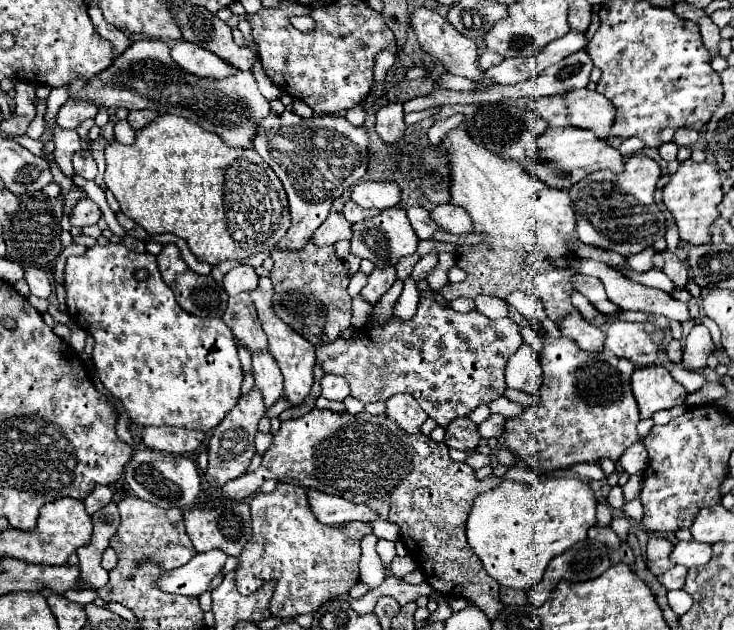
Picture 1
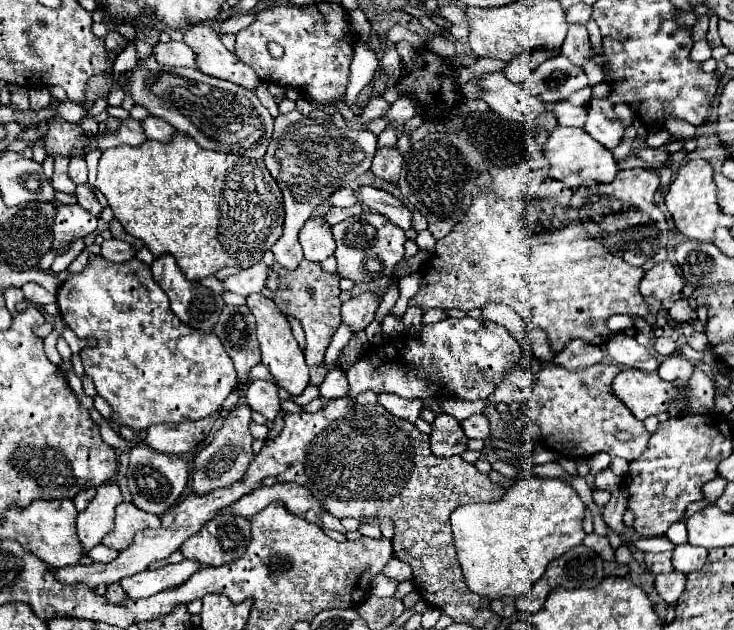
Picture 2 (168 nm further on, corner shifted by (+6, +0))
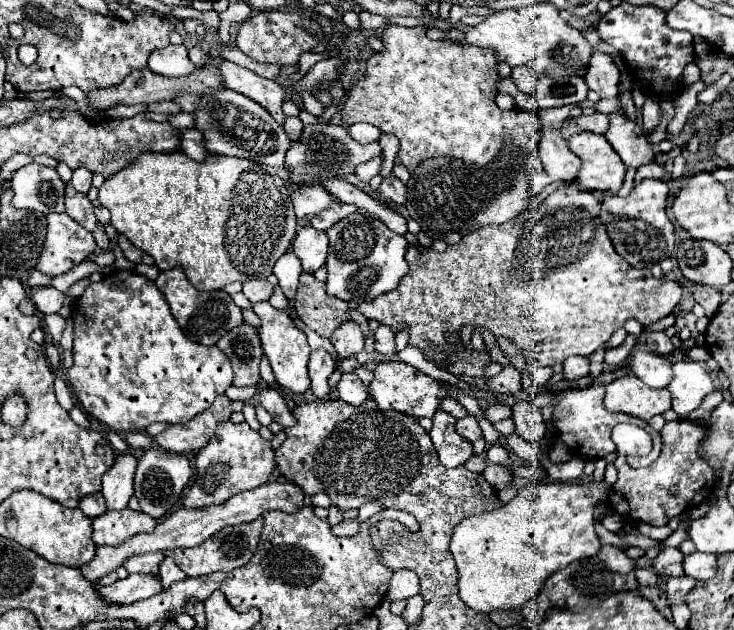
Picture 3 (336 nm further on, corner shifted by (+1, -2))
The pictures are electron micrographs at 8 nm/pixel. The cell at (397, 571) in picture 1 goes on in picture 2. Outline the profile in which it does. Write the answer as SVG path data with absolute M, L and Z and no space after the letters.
M392 557L390 561L388 561L388 565L384 567L384 571L382 571L390 581L394 581L394 583L402 583L402 581L410 581L412 579L412 569L404 563L404 561L400 561L400 559L396 559L396 557Z

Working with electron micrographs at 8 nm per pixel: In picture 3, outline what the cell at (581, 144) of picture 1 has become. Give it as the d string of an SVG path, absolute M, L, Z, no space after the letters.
M581 131L581 133L575 133L571 135L569 139L569 149L581 159L581 171L577 173L577 179L575 183L583 189L589 189L589 191L609 191L609 193L617 193L623 185L623 179L625 179L625 165L621 163L621 157L613 151L613 147L603 139L603 135L597 135L597 133L589 133L589 131Z

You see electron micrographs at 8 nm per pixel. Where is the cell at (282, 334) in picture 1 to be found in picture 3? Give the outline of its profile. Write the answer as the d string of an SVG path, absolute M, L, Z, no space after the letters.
M261 301L261 303L255 303L253 305L253 311L257 313L257 317L261 319L261 325L259 325L259 337L261 337L261 347L263 347L263 353L265 357L269 359L269 365L273 369L273 375L277 379L277 383L291 391L291 393L299 393L303 395L309 387L311 387L311 381L307 377L307 361L309 361L309 345L307 345L307 339L305 339L305 333L293 323L293 319L285 313L285 311L279 311L275 307L269 305L269 301Z

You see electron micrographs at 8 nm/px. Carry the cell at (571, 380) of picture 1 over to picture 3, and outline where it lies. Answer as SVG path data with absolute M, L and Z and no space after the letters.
M591 383L587 387L569 387L563 391L553 393L553 425L559 431L559 439L573 451L573 455L583 459L599 459L607 453L613 453L613 441L611 441L611 429L617 423L633 423L643 427L651 439L653 439L653 451L645 457L627 457L627 463L631 467L649 467L661 453L661 435L649 427L647 421L641 421L637 417L631 417L627 413L611 413L603 405L605 397L605 385Z

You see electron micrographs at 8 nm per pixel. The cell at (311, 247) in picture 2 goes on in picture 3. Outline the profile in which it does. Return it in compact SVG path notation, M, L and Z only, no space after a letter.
M303 227L297 231L293 241L293 253L301 259L303 269L313 273L325 265L329 249L329 237L325 231L317 231L315 227Z

